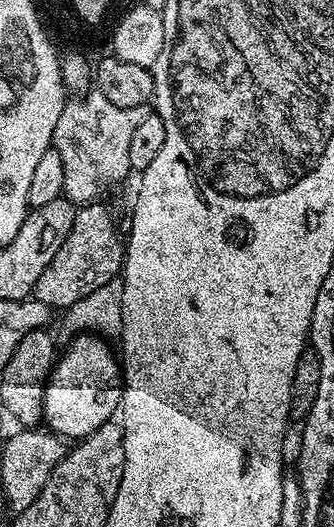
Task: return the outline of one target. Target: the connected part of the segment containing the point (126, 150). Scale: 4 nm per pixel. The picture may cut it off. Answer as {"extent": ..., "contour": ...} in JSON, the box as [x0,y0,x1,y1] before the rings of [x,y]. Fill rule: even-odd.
{"extent":[52,88,151,204],"contour":[[[95,88],[89,92],[86,98],[66,101],[63,116],[59,116],[53,133],[52,149],[57,150],[59,160],[63,160],[64,197],[74,204],[88,204],[98,197],[104,186],[130,177],[131,136],[135,136],[135,128],[151,113],[149,106],[119,108],[111,104],[103,92]]]}

